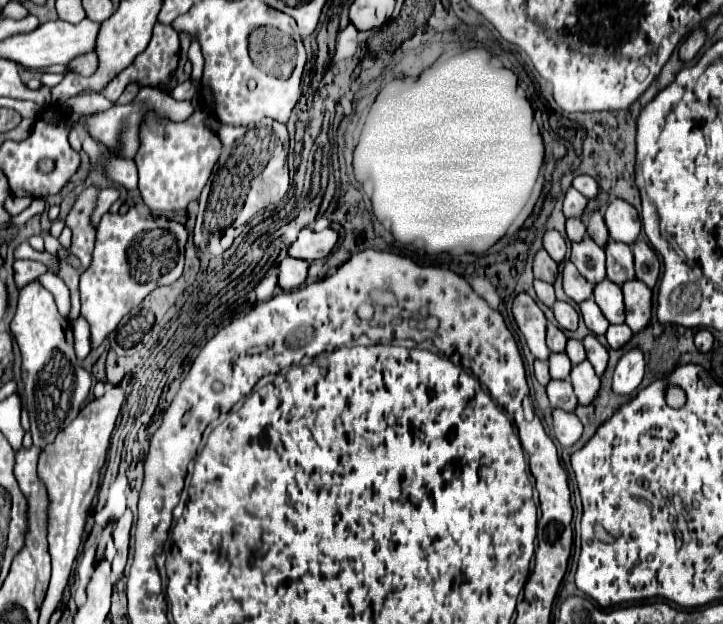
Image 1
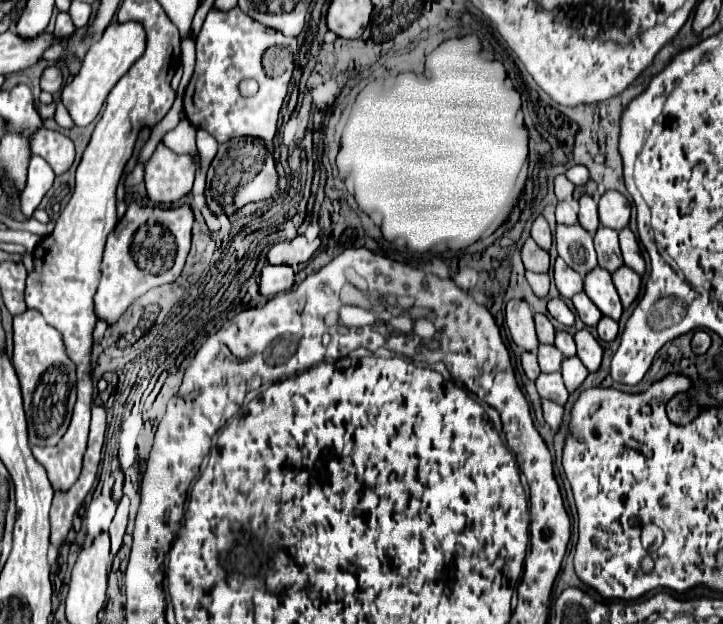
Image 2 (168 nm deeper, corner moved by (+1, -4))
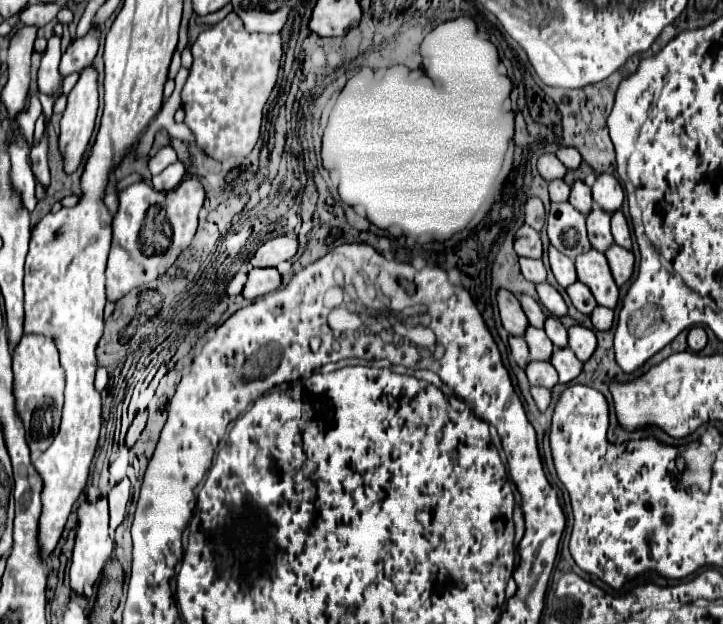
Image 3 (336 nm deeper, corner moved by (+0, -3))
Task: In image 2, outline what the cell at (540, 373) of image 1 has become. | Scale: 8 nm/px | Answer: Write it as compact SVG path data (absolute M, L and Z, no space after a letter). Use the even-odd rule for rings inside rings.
M523 352L521 354L521 366L523 366L529 380L535 380L541 372L539 366L537 366L537 354L533 354L533 352Z

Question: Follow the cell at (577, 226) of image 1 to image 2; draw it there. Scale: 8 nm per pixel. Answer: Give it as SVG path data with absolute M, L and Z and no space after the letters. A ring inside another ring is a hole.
M571 196L567 200L561 200L557 204L555 216L557 216L557 222L561 222L561 224L577 224L577 202L575 202L575 198Z

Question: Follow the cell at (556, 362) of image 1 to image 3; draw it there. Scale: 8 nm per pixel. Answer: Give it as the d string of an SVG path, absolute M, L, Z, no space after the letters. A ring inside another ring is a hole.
M528 327L528 331L524 333L524 339L530 347L530 359L532 361L550 361L554 345L548 339L548 335L542 329L536 327Z

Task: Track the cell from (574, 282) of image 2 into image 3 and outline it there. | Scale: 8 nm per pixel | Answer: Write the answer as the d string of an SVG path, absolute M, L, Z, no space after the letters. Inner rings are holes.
M550 247L548 257L550 257L550 269L552 269L552 273L554 273L560 287L566 289L566 287L570 287L572 283L578 281L572 259L568 259L566 255L560 255L560 251L556 251L554 247Z

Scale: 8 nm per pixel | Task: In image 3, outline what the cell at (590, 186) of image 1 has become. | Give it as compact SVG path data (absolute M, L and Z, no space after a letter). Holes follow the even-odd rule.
M560 149L560 151L556 153L556 157L558 157L568 169L580 169L580 165L582 165L582 157L580 157L580 153L578 153L576 149Z

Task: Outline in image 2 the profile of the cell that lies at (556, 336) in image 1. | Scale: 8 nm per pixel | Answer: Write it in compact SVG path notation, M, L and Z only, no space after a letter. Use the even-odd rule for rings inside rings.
M533 314L533 320L535 320L535 328L537 328L537 338L541 344L553 344L553 338L555 338L555 328L553 324L549 322L549 318L545 314Z

